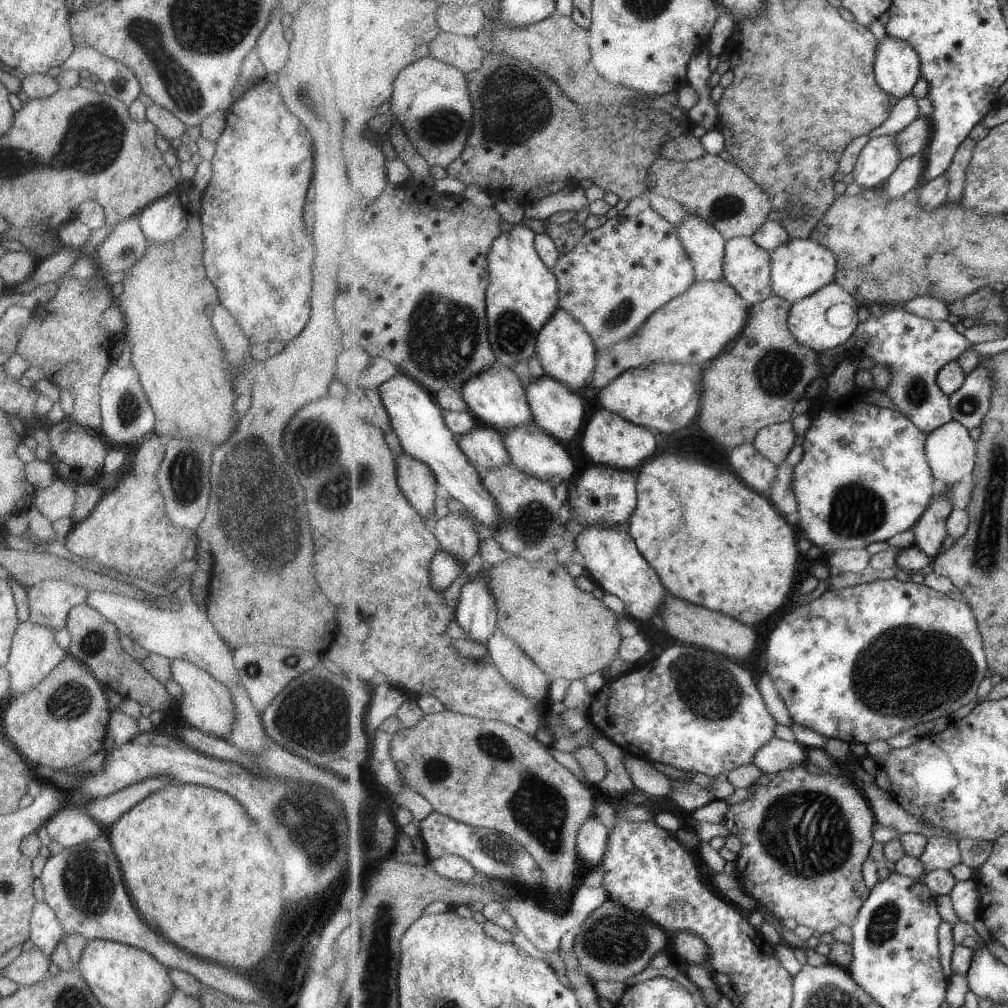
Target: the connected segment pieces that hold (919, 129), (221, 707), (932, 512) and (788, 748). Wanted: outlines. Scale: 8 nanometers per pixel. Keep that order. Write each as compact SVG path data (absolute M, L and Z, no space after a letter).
M922 114L905 130L894 136L894 146L900 151L900 160L925 152L932 134L929 118Z
M170 659L170 671L173 680L181 686L181 702L177 710L181 718L201 732L228 740L233 720L235 720L233 700L228 688L215 682L215 678L209 676L206 670L197 668L188 660Z
M939 484L930 506L911 529L914 544L931 559L935 559L943 551L943 538L948 535L946 521L955 509L954 500L949 499L947 486L953 485Z
M775 738L755 754L752 764L764 773L777 774L783 770L791 770L793 766L806 764L808 762L808 750L809 748L799 744L796 740L787 742Z

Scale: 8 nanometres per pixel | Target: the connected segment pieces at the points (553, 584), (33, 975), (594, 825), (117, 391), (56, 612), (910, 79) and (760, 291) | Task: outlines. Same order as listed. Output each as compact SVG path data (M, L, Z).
M511 556L485 572L497 600L500 632L511 636L551 679L581 680L609 668L619 657L624 638L617 614L592 593L583 592L557 561L529 562Z
M33 947L21 951L11 964L3 968L1 975L18 987L30 986L47 977L49 965L50 958L43 955L39 948Z
M591 815L577 836L578 859L589 866L587 871L595 870L602 864L607 850L607 840L609 828L603 822L599 822L595 815Z
M110 363L101 376L98 383L98 408L100 409L101 427L100 432L105 436L109 444L119 446L131 442L141 442L146 435L151 434L154 426L154 415L149 407L147 398L138 380L137 372L131 366L121 368L116 363Z
M46 579L37 582L26 591L28 601L27 622L39 624L39 626L44 626L49 628L49 630L57 631L65 627L65 618L68 616L71 608L75 605L83 604L88 596L88 592L85 588L64 579Z
M887 36L878 44L874 72L883 92L905 99L922 78L921 60L908 43Z
M752 237L731 238L725 248L725 281L749 304L757 304L774 295L772 252L761 248Z

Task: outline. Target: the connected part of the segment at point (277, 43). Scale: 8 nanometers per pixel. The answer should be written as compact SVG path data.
M277 6L255 45L257 57L266 73L277 73L286 66L288 60L288 42L284 39L280 15L280 9Z

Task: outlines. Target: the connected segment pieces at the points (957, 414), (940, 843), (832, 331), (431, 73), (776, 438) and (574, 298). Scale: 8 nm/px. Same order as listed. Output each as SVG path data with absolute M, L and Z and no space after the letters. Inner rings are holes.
M977 366L966 376L963 387L949 396L952 420L965 426L970 432L981 426L984 417L990 410L990 399L994 379L985 366Z
M929 837L926 852L920 860L927 866L927 872L931 871L932 869L951 870L962 862L960 842L957 839L948 837Z
M833 282L820 290L817 290L813 295L807 296L804 300L792 303L792 308L788 318L789 328L791 332L796 336L797 340L804 346L815 350L817 353L826 353L833 348L847 342L851 336L854 336L857 326L860 324L859 318L857 318L856 310L860 308L858 300L853 297L849 292L845 291L839 284ZM845 303L855 310L852 322L845 326L845 328L837 328L833 326L829 320L827 320L827 310L835 304Z
M425 56L410 64L397 76L393 96L387 108L403 126L410 142L424 160L431 166L443 166L446 169L463 154L471 136L474 123L473 100L470 94L466 73L453 65L436 58Z
M791 421L781 424L772 424L763 428L757 434L754 445L765 458L775 464L783 464L793 450L793 446L798 444L798 436Z
M645 193L627 202L620 212L613 212L604 224L581 238L571 252L561 255L553 272L560 284L560 308L567 310L593 336L596 348L611 348L617 342L633 338L643 322L669 300L687 292L698 280L692 257L679 238L679 230L649 204Z

